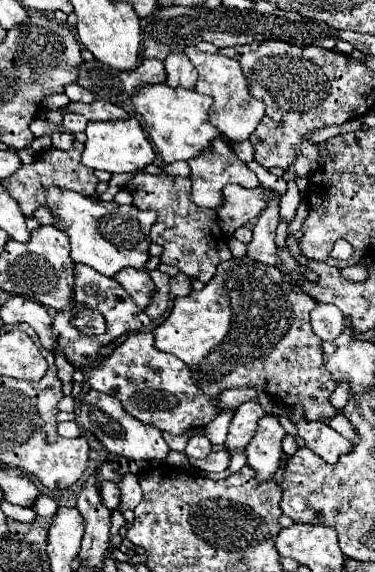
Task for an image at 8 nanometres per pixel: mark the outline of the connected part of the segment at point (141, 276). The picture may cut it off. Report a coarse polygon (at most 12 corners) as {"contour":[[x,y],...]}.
{"contour":[[125,268],[115,280],[137,306],[149,306],[153,282],[145,270]]}

